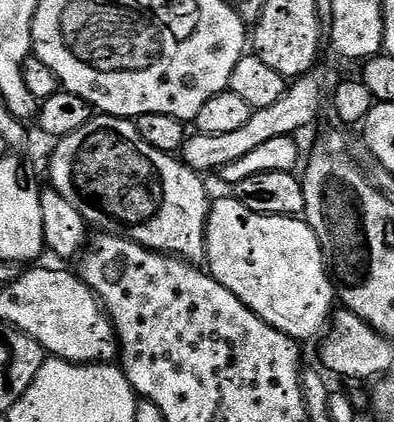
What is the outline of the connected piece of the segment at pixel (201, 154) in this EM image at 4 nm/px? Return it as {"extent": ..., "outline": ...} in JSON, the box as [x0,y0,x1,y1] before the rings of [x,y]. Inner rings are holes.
{"extent":[181,69,337,173],"outline":[[[319,69],[310,71],[300,79],[294,80],[281,97],[281,101],[265,105],[265,109],[260,111],[252,110],[247,124],[234,133],[188,134],[181,152],[183,162],[200,173],[208,173],[207,171],[219,173],[225,165],[233,165],[233,161],[253,153],[253,149],[265,145],[265,141],[273,141],[273,137],[298,136],[300,134],[298,131],[305,130],[318,117],[319,110],[323,107],[323,87],[327,93],[331,93],[337,86],[337,78],[335,79],[333,72],[327,71],[322,75],[321,71]]]}

